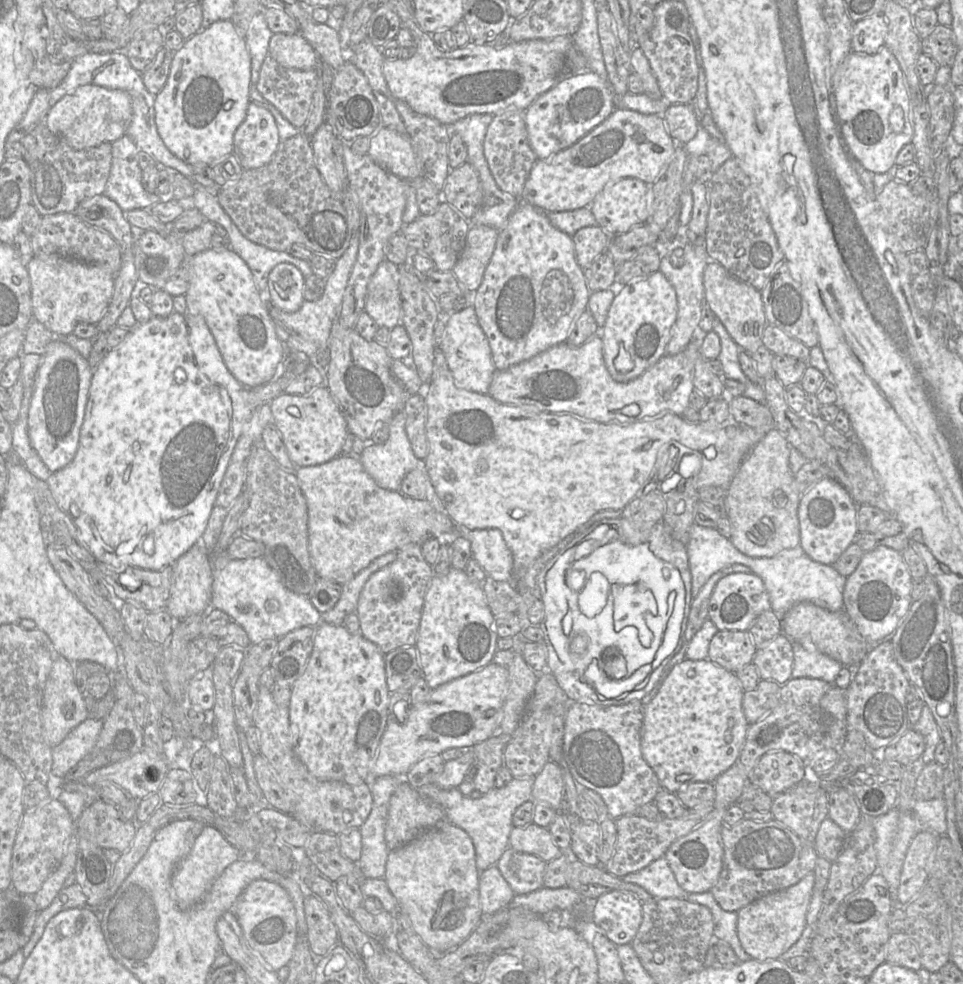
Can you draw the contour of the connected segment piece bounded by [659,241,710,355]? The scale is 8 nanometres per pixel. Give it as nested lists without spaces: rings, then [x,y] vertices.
[[[691,241],[684,247],[684,265],[676,268],[671,264],[670,255],[661,259],[659,271],[666,277],[673,286],[677,297],[677,316],[671,328],[670,340],[666,346],[666,354],[676,355],[684,351],[692,338],[697,337],[699,322],[702,315],[702,300],[704,297],[703,274],[710,258],[705,245],[695,245]]]

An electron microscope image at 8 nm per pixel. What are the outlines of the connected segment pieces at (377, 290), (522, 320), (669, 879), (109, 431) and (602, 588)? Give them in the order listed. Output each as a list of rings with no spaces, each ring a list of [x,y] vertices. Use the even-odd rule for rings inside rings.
[[[386,259],[370,278],[365,312],[379,327],[393,329],[402,323],[402,300],[397,283],[397,266]]]
[[[519,200],[506,225],[499,231],[483,280],[473,295],[473,307],[489,342],[496,370],[506,370],[565,343],[575,321],[588,310],[590,294],[584,270],[576,261],[573,238],[555,228],[545,211]]]
[[[663,856],[647,867],[622,877],[625,881],[639,885],[653,898],[687,899],[688,894],[679,886]]]
[[[173,312],[164,318],[152,317],[147,323],[132,328],[124,341],[118,347],[110,350],[93,371],[79,447],[75,457],[67,466],[52,473],[46,480],[58,506],[69,516],[80,540],[95,559],[113,567],[133,566],[159,571],[167,566],[172,566],[196,543],[201,542],[210,513],[216,505],[220,484],[245,425],[256,409],[265,403],[270,404],[274,398],[284,393],[287,386],[302,374],[309,364],[309,357],[305,353],[285,349],[285,358],[276,377],[257,387],[245,387],[237,382],[226,368],[214,339],[201,317],[189,313]]]
[[[592,573],[579,592],[578,606],[580,611],[588,618],[593,618],[601,613],[606,606],[610,588],[610,583],[602,573]]]

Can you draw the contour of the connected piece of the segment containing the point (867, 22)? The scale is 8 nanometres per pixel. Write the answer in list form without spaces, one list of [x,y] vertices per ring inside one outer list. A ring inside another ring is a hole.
[[[876,14],[853,24],[852,51],[877,53],[884,45],[888,26],[883,14]]]

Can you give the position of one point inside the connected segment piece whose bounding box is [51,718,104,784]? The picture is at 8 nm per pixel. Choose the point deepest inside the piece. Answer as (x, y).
(82, 739)

